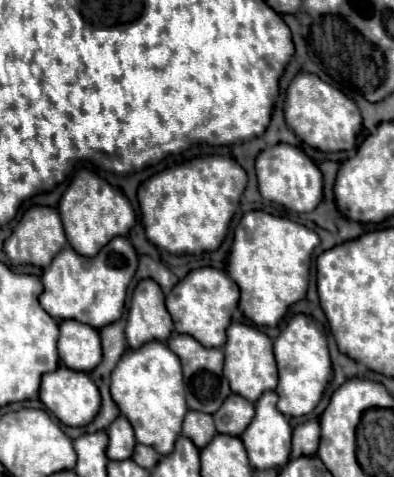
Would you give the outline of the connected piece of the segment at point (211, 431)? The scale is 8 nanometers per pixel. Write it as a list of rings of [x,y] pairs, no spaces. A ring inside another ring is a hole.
[[[188,410],[182,424],[182,434],[188,436],[198,448],[204,448],[216,434],[212,416],[206,416],[204,412]]]

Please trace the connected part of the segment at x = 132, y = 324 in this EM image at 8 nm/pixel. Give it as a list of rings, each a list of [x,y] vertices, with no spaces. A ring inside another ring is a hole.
[[[146,278],[134,288],[126,324],[126,340],[130,348],[146,344],[146,340],[168,340],[172,318],[164,306],[164,294],[158,282]]]

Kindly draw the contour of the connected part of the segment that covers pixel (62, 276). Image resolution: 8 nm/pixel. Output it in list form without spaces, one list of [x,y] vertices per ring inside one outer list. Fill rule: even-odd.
[[[124,236],[110,240],[110,244],[106,244],[106,248],[102,248],[102,252],[98,252],[94,258],[78,256],[74,248],[66,246],[42,274],[44,292],[40,296],[40,304],[54,320],[72,318],[100,330],[102,326],[112,324],[122,316],[126,288],[136,272],[136,266],[136,250]]]

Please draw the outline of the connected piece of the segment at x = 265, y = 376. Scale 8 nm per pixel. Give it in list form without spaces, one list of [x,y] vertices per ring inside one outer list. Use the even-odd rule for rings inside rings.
[[[232,322],[228,328],[228,340],[224,344],[224,379],[230,382],[230,388],[234,394],[244,396],[250,402],[256,402],[258,396],[266,390],[274,390],[278,382],[278,372],[274,364],[274,352],[272,352],[272,340],[260,332],[254,326]]]

